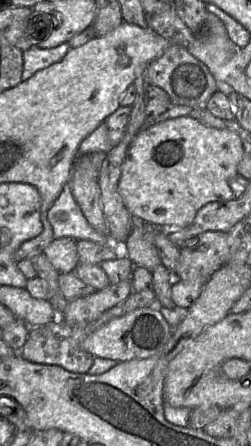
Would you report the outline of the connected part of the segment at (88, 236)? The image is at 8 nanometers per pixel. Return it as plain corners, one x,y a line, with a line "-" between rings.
67,184
47,213
53,228
54,240
64,237
78,241
92,241
101,245
112,242
108,234
97,232
85,218

